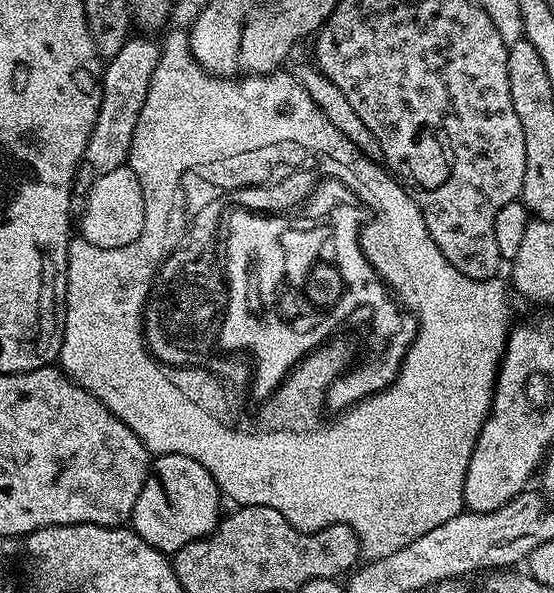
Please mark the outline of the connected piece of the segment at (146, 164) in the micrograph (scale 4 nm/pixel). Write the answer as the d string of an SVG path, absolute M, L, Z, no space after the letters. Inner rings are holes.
M167 31L167 32L166 32L166 33L165 33L165 35L166 35L166 34L167 34L167 36L166 36L166 41L165 41L165 40L164 40L164 39L163 39L163 40L162 40L162 41L161 41L161 44L160 44L160 47L161 47L161 50L162 50L162 53L161 53L161 54L160 54L160 62L156 62L156 70L155 70L155 71L154 71L154 73L153 73L153 74L152 74L152 82L148 82L148 98L144 98L144 106L143 106L143 107L142 107L142 108L141 108L141 109L140 109L140 118L136 118L136 134L132 134L132 146L131 146L131 147L130 147L130 158L129 158L129 161L128 161L128 165L129 165L129 166L130 166L130 168L131 168L131 169L132 169L132 170L134 170L134 171L135 171L135 172L136 172L136 177L137 177L137 178L138 178L138 179L139 179L139 180L140 180L140 187L141 187L141 189L142 189L142 190L143 190L143 194L144 194L144 228L143 228L143 230L142 230L142 231L141 231L141 233L140 233L140 236L139 236L139 237L138 237L138 238L136 238L136 240L135 240L135 241L134 241L134 242L132 242L132 243L131 243L131 244L130 244L130 245L128 245L128 246L122 246L122 247L121 247L121 248L119 248L119 249L101 249L101 248L99 248L99 246L94 246L94 245L90 245L90 244L89 244L89 242L87 242L87 241L86 241L86 240L83 240L83 239L81 239L81 238L74 238L74 239L71 239L71 242L70 242L70 249L69 249L69 250L68 250L68 262L67 262L67 263L66 263L66 325L65 325L65 326L64 326L64 338L63 338L63 339L62 339L62 354L61 354L61 357L60 357L60 367L61 367L61 369L62 369L62 371L63 371L63 372L65 372L65 373L66 373L66 375L67 375L67 376L69 376L69 377L70 377L70 379L71 379L71 380L73 380L73 381L74 381L74 383L75 383L75 384L79 384L79 386L80 386L80 387L82 387L82 388L83 388L83 389L84 389L84 390L88 390L88 391L89 391L89 392L90 392L90 393L91 393L91 394L92 394L92 395L94 395L94 396L95 396L95 398L96 398L96 399L98 399L98 401L99 401L99 402L100 402L100 403L102 403L102 405L104 405L104 406L105 406L105 407L106 407L106 408L107 408L107 409L108 409L108 410L109 410L109 411L110 411L110 412L111 412L111 413L112 413L112 414L116 414L116 418L120 418L120 422L124 422L124 426L128 426L128 427L129 427L129 428L130 428L130 429L131 429L131 430L132 430L132 434L136 434L136 438L140 438L140 442L141 442L141 443L142 443L142 445L143 445L143 446L144 446L144 447L145 447L145 448L146 448L146 451L147 451L147 452L149 452L149 453L151 453L151 454L153 454L153 455L154 455L154 456L167 456L167 455L168 455L168 454L184 454L184 455L185 455L185 456L187 456L187 457L188 457L188 458L196 458L196 462L200 462L200 466L204 466L204 470L208 470L208 474L212 474L212 478L213 478L213 479L214 479L214 480L215 480L215 481L216 481L216 482L217 482L217 483L218 483L218 490L219 490L219 492L221 492L221 493L222 493L222 495L223 495L223 497L225 497L225 499L226 499L226 500L227 500L227 501L230 501L230 500L235 500L235 501L234 501L234 502L233 502L233 503L234 503L234 504L235 504L235 505L238 505L238 506L241 506L241 505L244 505L244 504L251 504L251 505L252 505L252 506L272 506L272 510L280 510L280 514L284 514L284 518L288 518L288 522L292 522L292 526L296 526L296 527L297 527L297 528L298 528L298 529L300 529L300 531L301 531L301 532L318 532L318 531L319 531L319 530L321 530L321 529L322 529L322 528L327 528L327 527L328 527L328 526L332 526L332 525L333 525L333 524L347 524L347 525L348 525L348 526L349 526L349 528L350 528L350 529L352 529L352 531L353 531L353 532L354 532L354 533L355 533L355 534L356 534L356 535L358 535L358 546L359 546L359 549L360 549L360 556L361 556L361 559L362 559L362 560L363 560L363 561L366 561L366 562L369 562L369 561L372 561L372 560L379 560L379 559L380 559L380 558L388 558L388 554L396 554L396 550L404 550L404 546L408 546L408 542L416 542L416 538L421 538L421 536L422 536L422 535L424 535L424 534L428 534L428 530L432 530L432 529L434 529L434 527L436 527L436 526L440 526L440 525L442 525L442 524L443 524L443 522L448 522L448 518L456 518L456 514L460 514L460 513L461 513L461 512L463 512L463 511L464 511L464 478L465 478L465 477L466 477L466 475L467 475L467 474L468 474L468 462L469 462L469 461L470 461L470 459L471 459L471 458L472 458L472 450L473 450L473 449L474 449L474 447L475 447L475 446L476 446L476 442L477 442L477 441L478 441L478 435L479 435L479 434L480 434L480 430L481 430L481 429L482 429L482 427L483 427L483 426L484 426L484 422L485 422L485 421L486 421L486 419L487 419L487 418L488 418L488 414L489 414L489 413L490 413L490 403L491 403L491 402L492 402L492 398L493 398L493 397L494 397L494 383L495 383L495 382L496 382L496 378L497 378L497 377L498 377L498 368L499 368L499 367L500 367L500 365L502 365L502 356L503 356L503 355L504 355L504 354L505 354L505 352L506 352L506 339L507 339L507 338L509 338L509 337L510 337L510 329L511 329L511 327L512 327L512 325L513 325L513 324L514 324L514 323L515 323L515 320L514 320L514 308L513 308L513 306L512 306L512 305L510 305L510 296L511 296L511 297L512 297L512 288L511 288L511 285L510 285L510 284L509 284L509 283L507 283L507 281L506 281L506 280L505 280L505 279L503 279L503 280L504 280L504 281L502 281L502 278L495 278L495 279L493 279L493 280L473 280L473 279L472 279L472 278L468 278L468 277L467 277L467 276L465 276L465 275L464 275L464 274L460 274L460 270L456 270L456 266L452 266L452 262L448 262L448 258L444 258L444 254L440 254L440 246L436 246L436 242L432 242L432 234L428 234L428 226L427 226L427 225L426 225L426 223L425 223L425 222L424 222L424 218L423 218L423 217L422 217L422 211L420 211L420 210L419 210L419 209L418 209L418 203L417 203L417 202L416 202L416 201L415 201L415 200L414 200L414 198L413 198L413 196L411 196L411 195L410 195L410 193L409 193L409 191L407 191L407 189L406 189L406 188L405 188L405 187L403 187L403 185L402 185L402 184L401 184L401 183L399 183L399 181L398 181L398 180L397 180L397 179L395 179L395 177L394 177L394 176L393 176L393 175L391 175L391 173L390 173L390 172L389 172L389 171L387 171L387 169L386 169L386 168L385 168L385 167L383 167L383 165L382 165L382 164L381 164L381 163L374 163L374 162L373 162L373 161L371 161L371 160L370 160L370 159L369 159L369 158L368 158L368 157L365 157L365 156L364 156L364 154L362 154L362 153L361 153L361 152L360 152L360 150L358 150L358 149L357 149L357 148L356 148L356 146L354 146L354 145L353 145L353 144L352 144L352 142L350 142L350 141L349 141L349 140L348 140L348 138L346 138L346 137L345 137L345 136L344 136L344 134L342 134L342 133L340 133L340 132L338 132L338 131L337 131L337 130L336 130L336 127L334 127L334 126L332 126L332 125L330 125L330 124L329 124L329 122L328 122L328 118L326 118L326 117L325 117L325 116L324 116L324 112L323 112L323 111L322 111L322 110L320 110L320 106L318 106L318 105L317 105L317 104L316 104L316 102L314 102L314 101L313 101L313 100L312 100L312 97L311 97L311 95L310 95L310 94L308 94L308 91L307 91L307 90L305 90L305 88L304 88L304 86L303 86L303 85L301 85L301 84L300 84L300 82L298 82L298 81L297 81L297 79L296 79L296 78L295 78L295 77L294 77L294 74L293 74L293 71L290 71L290 70L279 70L279 71L277 71L277 72L269 72L269 73L268 73L268 75L266 75L266 76L243 76L243 77L241 77L241 78L227 78L227 77L225 77L225 76L212 76L212 75L210 75L210 73L208 73L208 72L206 72L206 71L205 71L205 70L204 70L204 69L202 69L202 68L201 68L201 67L200 67L200 65L199 65L199 64L198 64L198 63L197 63L197 62L196 62L196 58L195 58L195 57L194 57L194 55L193 55L193 54L192 54L192 53L190 53L190 38L189 38L189 35L187 35L187 33L186 33L186 32L185 32L185 31L182 31L182 32L170 32L170 33L169 33L169 32L170 32L170 31ZM367 187L368 187L368 188L370 188L370 191L372 191L372 192L374 192L374 197L376 197L376 199L378 199L378 204L374 204L374 202L370 202L370 200L368 200L368 198L366 198L366 188L367 188ZM206 400L230 400L230 402L228 402L228 406L226 406L226 408L224 408L224 412L222 412L222 416L232 416L232 420L234 420L234 416L240 416L240 414L242 414L242 412L248 412L248 410L252 410L252 408L258 408L258 410L256 410L256 412L254 412L254 414L252 414L252 416L302 416L302 424L310 424L310 416L316 416L316 426L318 426L318 428L320 428L320 426L324 426L324 432L318 432L318 436L234 436L234 432L226 432L226 428L218 428L218 424L214 424L214 420L206 420Z

